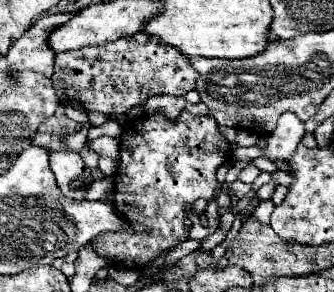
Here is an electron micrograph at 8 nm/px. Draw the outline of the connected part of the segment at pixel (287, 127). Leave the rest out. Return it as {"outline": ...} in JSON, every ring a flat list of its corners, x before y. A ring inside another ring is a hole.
{"outline":[[283,113,279,117,277,129,271,133,269,141,265,147,237,147,233,151,235,160,243,158,267,157,269,161,289,161,289,157,293,157,301,137,305,135,305,127,303,123,293,115,293,113]]}

